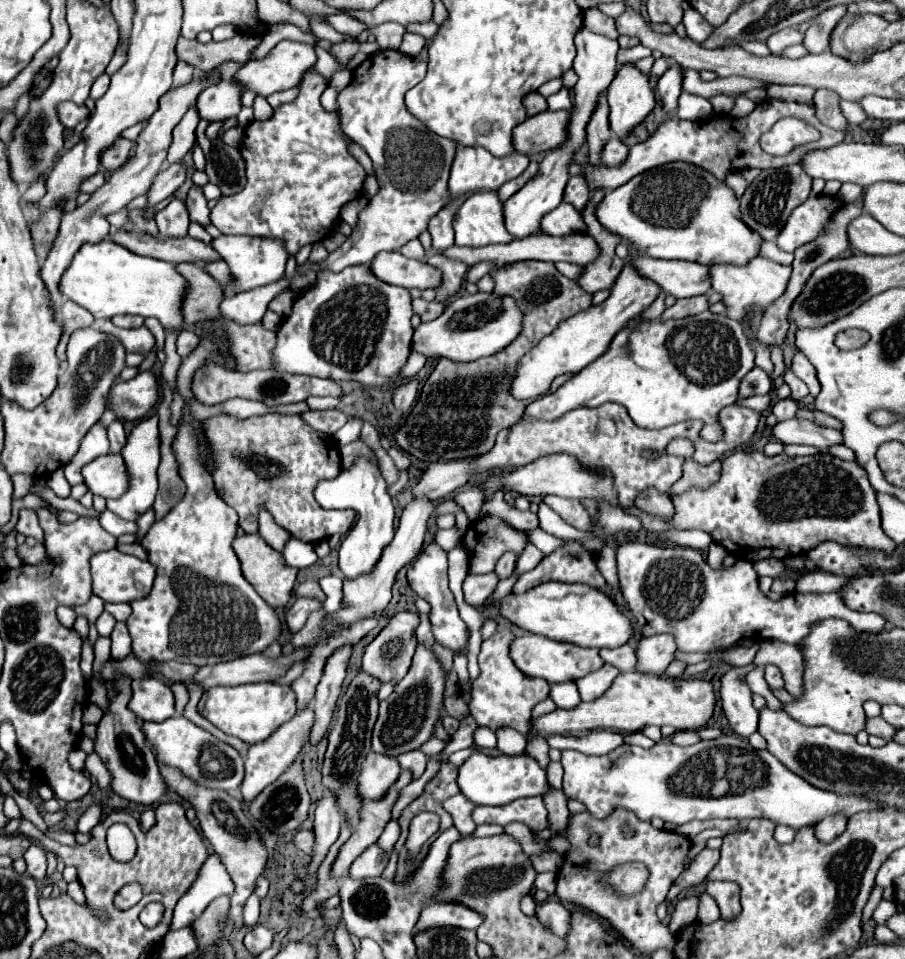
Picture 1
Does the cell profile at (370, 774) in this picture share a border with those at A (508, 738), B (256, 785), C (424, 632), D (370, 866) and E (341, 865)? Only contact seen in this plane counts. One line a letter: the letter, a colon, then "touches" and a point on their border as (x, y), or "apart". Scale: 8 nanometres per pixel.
A: apart
B: apart
C: apart
D: apart
E: touches (387, 790)

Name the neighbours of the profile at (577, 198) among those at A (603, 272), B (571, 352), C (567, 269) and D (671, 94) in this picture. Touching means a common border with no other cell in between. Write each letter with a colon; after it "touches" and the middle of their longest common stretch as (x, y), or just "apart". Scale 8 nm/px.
A: touches (587, 202)
B: apart
C: apart
D: apart

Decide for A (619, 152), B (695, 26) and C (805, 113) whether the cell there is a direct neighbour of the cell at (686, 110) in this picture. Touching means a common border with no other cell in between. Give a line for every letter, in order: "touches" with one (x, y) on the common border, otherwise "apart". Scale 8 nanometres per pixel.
A: apart
B: apart
C: touches (692, 121)

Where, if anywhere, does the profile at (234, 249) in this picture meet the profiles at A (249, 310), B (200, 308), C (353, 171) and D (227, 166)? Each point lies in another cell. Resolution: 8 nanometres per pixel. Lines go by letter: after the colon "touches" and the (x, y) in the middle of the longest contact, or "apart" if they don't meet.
A: touches (254, 287)
B: touches (221, 291)
C: touches (260, 238)
D: apart

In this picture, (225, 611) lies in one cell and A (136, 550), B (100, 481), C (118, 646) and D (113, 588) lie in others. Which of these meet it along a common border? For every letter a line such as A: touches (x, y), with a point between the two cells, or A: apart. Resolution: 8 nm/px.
A: touches (145, 550)
B: apart
C: touches (130, 636)
D: touches (152, 583)

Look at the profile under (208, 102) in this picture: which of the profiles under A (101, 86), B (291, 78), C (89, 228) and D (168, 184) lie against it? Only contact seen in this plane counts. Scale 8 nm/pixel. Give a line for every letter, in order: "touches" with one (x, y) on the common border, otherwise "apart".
A: apart
B: touches (238, 84)
C: touches (205, 88)
D: apart

